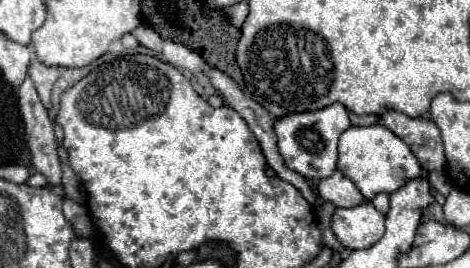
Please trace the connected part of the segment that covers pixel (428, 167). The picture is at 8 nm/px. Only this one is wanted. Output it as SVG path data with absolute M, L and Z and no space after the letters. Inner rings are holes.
M389 110L379 120L383 126L387 126L395 136L399 136L411 152L417 156L421 168L425 172L443 170L445 166L445 152L439 136L437 124L429 118L409 118L401 112Z

